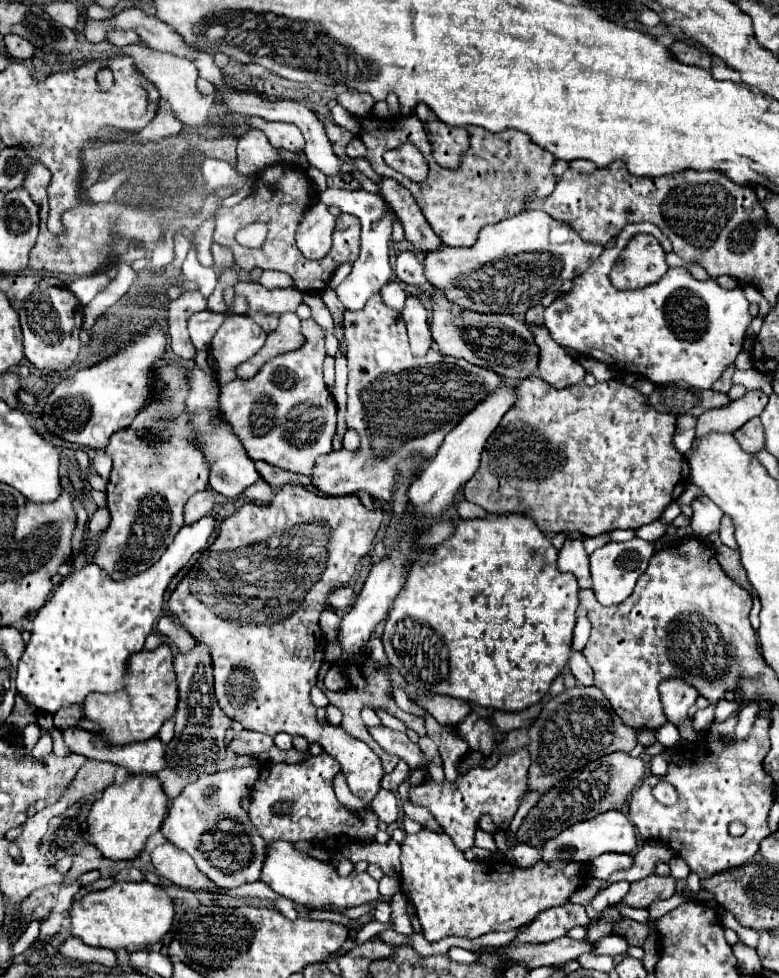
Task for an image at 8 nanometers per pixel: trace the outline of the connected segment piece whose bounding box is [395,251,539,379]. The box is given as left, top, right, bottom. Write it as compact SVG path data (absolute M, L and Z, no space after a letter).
M403 251L397 255L397 267L395 267L397 277L403 283L415 285L419 291L423 291L431 305L433 305L433 315L431 315L431 337L437 343L439 353L467 359L469 363L477 367L485 367L495 371L501 377L507 379L525 379L533 373L537 373L537 361L539 361L539 349L533 341L533 335L529 333L527 325L513 315L501 315L501 313L475 313L469 309L459 307L453 301L447 301L443 291L437 291L425 277L423 273L423 263L421 259L411 253Z

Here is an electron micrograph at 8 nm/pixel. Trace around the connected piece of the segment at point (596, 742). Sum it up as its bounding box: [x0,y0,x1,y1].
[497,687,637,793]

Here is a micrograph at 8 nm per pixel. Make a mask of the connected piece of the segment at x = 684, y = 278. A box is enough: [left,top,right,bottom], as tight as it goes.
[543,223,751,389]

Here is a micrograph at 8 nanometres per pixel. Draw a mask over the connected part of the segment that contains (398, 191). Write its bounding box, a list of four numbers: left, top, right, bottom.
[379,179,441,253]

